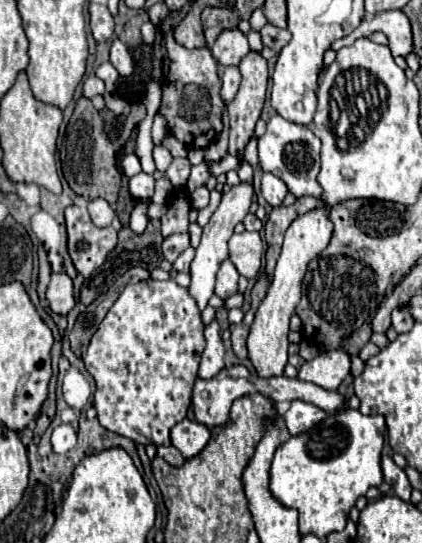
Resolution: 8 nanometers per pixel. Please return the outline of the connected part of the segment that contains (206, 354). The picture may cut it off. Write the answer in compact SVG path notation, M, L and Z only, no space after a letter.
M213 319L207 327L205 327L205 351L203 351L203 359L199 365L199 377L201 379L211 379L213 375L217 375L217 371L221 371L223 367L223 357L225 357L225 349L223 349L223 341L219 335L219 323L217 319Z

